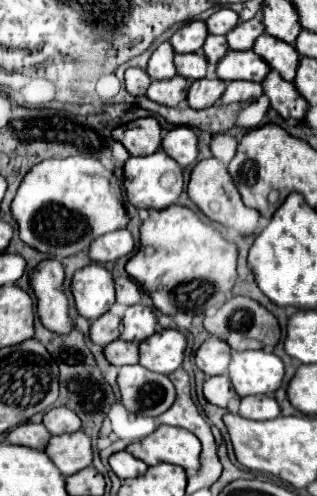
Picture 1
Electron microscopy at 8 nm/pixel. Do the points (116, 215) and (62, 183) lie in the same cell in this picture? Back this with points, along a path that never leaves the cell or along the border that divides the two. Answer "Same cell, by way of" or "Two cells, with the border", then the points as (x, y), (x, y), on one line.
Same cell, by way of (79, 187)

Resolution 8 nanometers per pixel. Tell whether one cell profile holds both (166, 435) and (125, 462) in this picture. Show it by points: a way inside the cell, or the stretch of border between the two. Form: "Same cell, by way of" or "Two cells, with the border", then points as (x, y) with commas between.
Two cells, with the border (126, 449), (128, 452), (130, 452), (130, 454), (132, 454), (132, 456), (139, 458), (140, 460), (142, 460), (142, 462), (145, 462), (149, 467)

